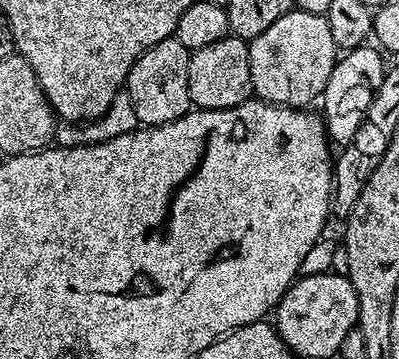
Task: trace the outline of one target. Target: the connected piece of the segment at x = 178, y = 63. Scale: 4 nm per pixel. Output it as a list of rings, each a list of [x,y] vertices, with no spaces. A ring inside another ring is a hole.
[[[172,36],[153,44],[136,60],[131,71],[127,73],[125,91],[132,100],[133,112],[139,124],[143,126],[160,126],[185,116],[188,110],[192,109],[191,97],[189,96],[189,60],[191,56],[192,51],[187,50],[185,44],[181,44],[179,38]]]

